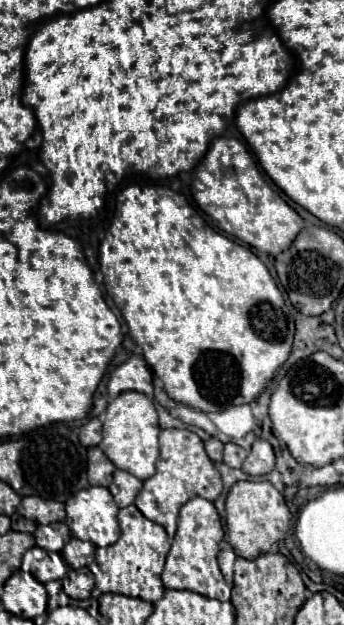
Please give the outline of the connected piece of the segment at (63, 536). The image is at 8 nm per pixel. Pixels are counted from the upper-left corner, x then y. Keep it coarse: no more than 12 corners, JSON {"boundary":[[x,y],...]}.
{"boundary":[[64,522],[38,526],[36,546],[60,552],[70,540]]}

